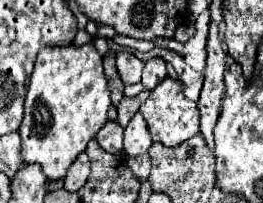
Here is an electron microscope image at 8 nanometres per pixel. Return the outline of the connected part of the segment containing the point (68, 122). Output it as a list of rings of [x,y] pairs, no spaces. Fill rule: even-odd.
[[[93,44],[41,48],[27,88],[25,118],[19,128],[23,138],[23,162],[39,164],[47,180],[63,178],[71,162],[107,122],[109,106],[111,98],[103,74],[103,58]]]

